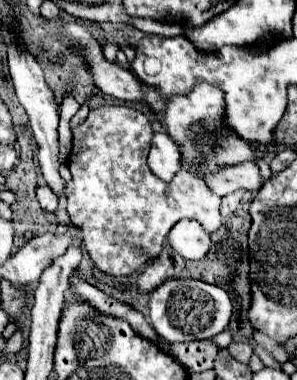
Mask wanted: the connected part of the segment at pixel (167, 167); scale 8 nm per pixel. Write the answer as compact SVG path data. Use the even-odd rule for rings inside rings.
M155 133L149 153L149 169L163 181L171 181L181 169L181 153L167 133Z

